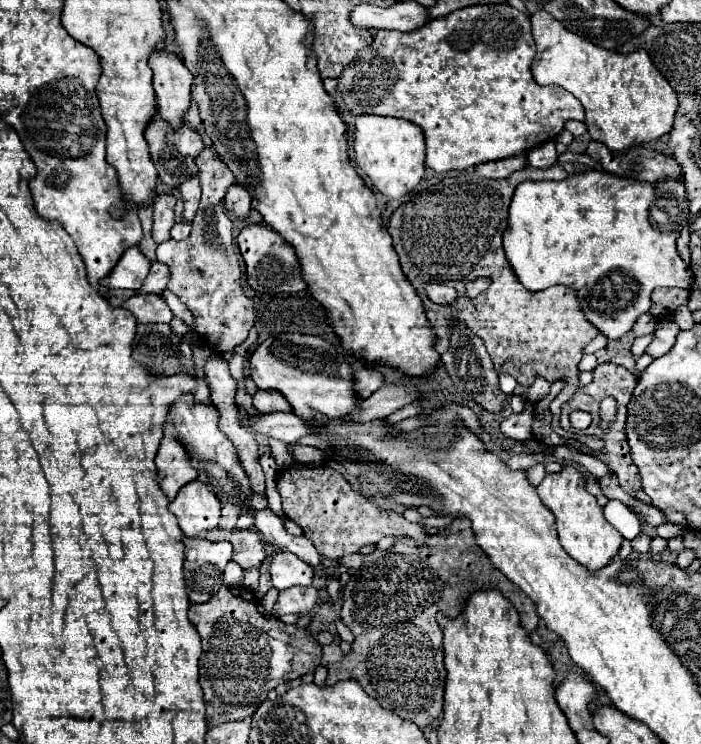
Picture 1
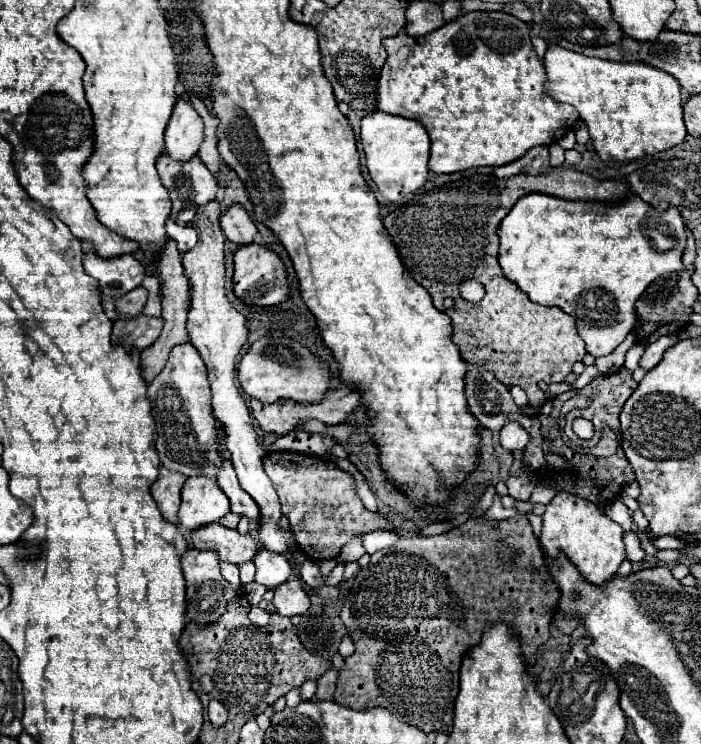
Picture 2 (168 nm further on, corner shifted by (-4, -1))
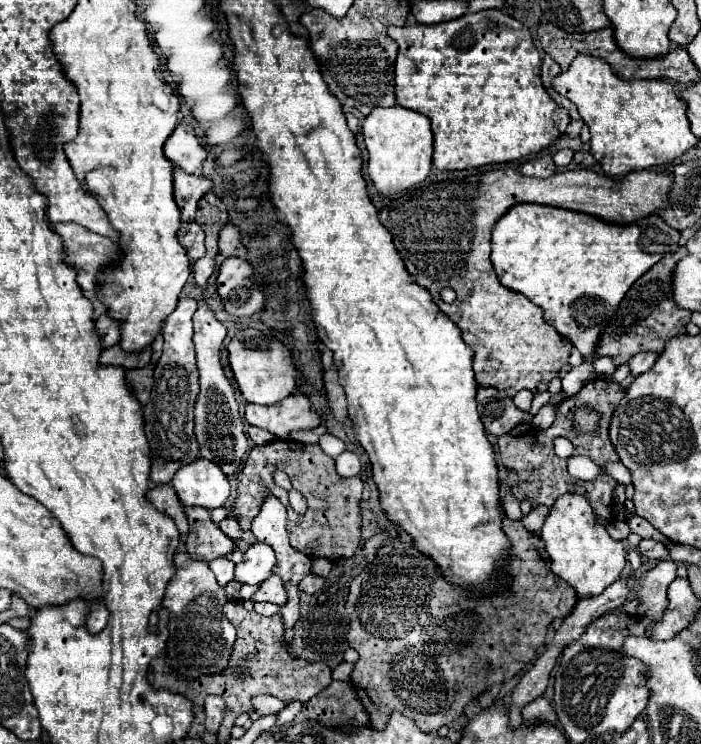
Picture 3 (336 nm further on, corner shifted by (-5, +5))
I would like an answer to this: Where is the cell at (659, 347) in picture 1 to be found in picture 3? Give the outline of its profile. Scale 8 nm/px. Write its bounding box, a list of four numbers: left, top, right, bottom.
[628,352,658,376]

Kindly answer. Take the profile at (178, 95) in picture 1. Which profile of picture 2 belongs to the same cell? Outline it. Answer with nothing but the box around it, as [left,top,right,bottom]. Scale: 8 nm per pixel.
[165,96,203,160]

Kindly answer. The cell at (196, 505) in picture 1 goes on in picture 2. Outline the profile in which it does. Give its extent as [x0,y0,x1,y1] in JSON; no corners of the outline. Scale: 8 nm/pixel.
[177,476,229,534]

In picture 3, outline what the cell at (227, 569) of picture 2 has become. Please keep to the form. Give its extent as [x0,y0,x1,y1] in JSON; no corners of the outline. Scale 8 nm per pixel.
[208,558,234,584]

